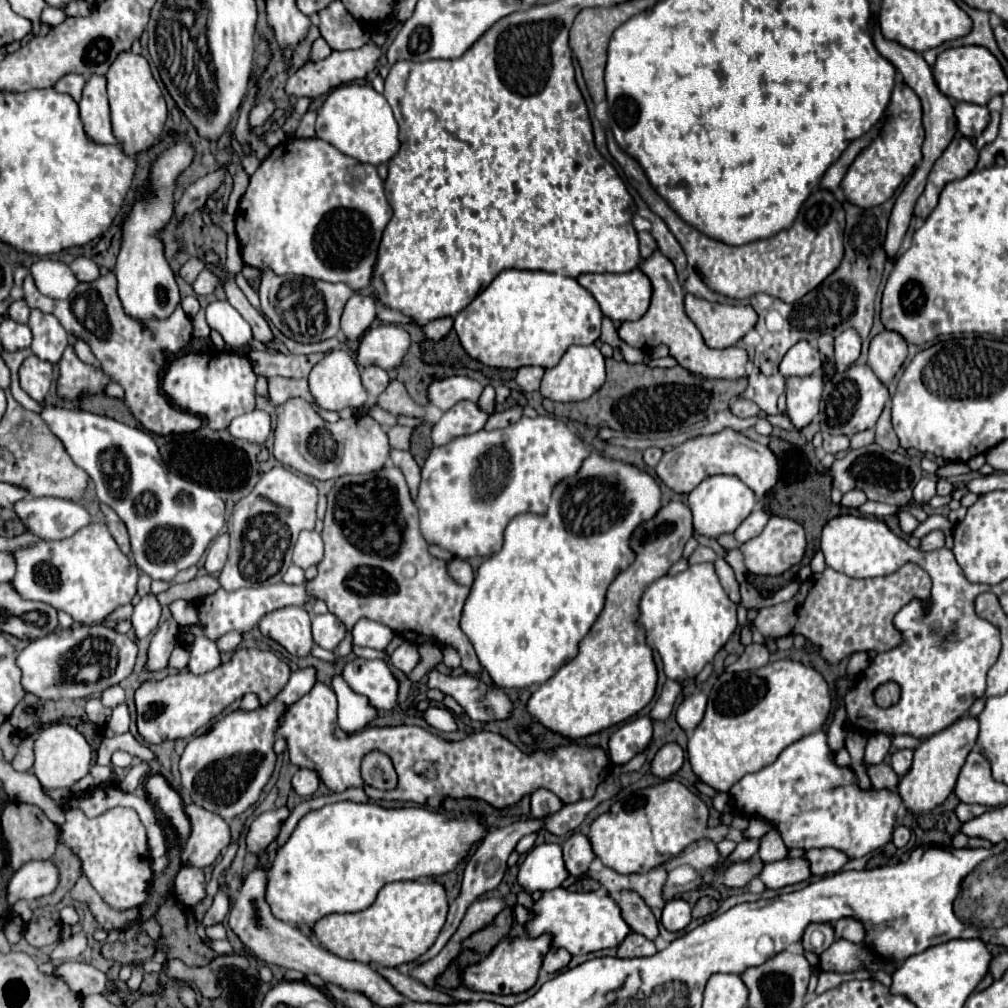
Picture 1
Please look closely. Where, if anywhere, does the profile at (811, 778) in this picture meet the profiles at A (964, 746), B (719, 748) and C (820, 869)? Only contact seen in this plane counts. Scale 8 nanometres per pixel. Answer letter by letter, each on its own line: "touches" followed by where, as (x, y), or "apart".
A: touches (899, 798)
B: touches (775, 759)
C: touches (831, 847)

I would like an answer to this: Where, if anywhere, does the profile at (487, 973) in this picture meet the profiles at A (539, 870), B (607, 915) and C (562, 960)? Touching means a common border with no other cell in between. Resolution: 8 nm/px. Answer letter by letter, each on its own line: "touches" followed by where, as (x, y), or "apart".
A: apart
B: touches (542, 934)
C: touches (543, 958)

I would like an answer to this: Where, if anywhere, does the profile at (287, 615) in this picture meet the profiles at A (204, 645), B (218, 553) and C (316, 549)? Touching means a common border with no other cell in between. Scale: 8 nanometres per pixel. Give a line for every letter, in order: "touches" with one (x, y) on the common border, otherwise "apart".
A: apart
B: apart
C: apart

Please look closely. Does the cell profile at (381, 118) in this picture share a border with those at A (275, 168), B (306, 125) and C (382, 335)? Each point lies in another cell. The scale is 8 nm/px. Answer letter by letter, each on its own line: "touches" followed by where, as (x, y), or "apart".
A: touches (343, 153)
B: touches (314, 125)
C: apart

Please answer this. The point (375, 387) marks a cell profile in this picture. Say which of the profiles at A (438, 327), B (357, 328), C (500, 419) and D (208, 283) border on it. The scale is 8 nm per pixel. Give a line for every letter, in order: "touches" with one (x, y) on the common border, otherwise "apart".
A: apart
B: apart
C: apart
D: apart

